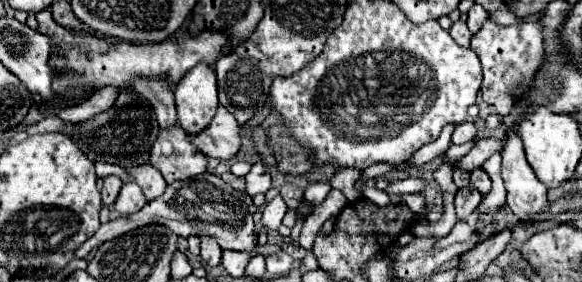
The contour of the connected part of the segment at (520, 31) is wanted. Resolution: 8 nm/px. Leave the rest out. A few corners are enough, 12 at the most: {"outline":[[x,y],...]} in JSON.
{"outline":[[542,23],[472,35],[482,99],[498,115],[532,87],[544,61]]}

